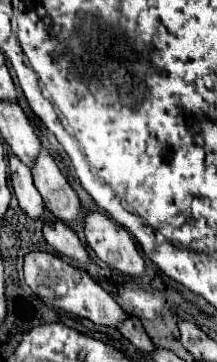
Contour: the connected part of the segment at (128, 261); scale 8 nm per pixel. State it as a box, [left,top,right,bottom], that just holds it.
[85,213,145,277]

